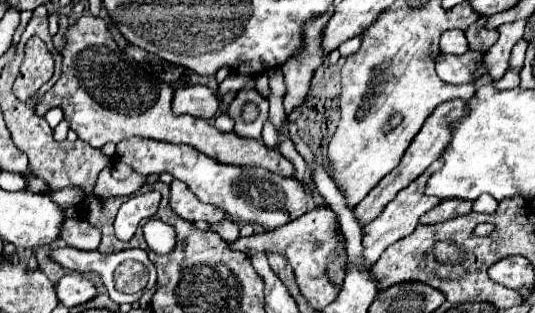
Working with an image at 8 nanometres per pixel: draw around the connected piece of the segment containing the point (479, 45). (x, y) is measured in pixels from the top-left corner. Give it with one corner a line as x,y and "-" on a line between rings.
481,17
477,23
473,23
473,27
469,27
469,31
465,31
469,47
475,51
487,51
497,41
497,31
487,31
483,25
485,17

